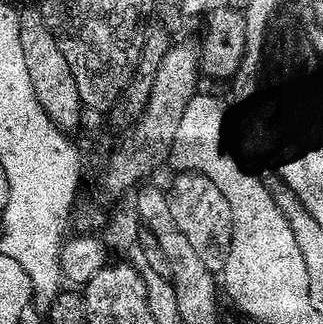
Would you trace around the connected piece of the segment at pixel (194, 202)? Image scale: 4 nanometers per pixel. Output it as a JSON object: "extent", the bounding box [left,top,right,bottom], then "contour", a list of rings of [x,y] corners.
{"extent":[167,171,232,274],"contour":[[[180,171],[175,176],[172,189],[167,190],[170,215],[174,215],[174,223],[178,223],[178,231],[186,235],[186,240],[189,241],[190,247],[194,247],[198,259],[206,263],[206,267],[212,274],[219,274],[224,268],[232,242],[230,203],[226,203],[226,195],[218,191],[216,184],[201,173]]]}

